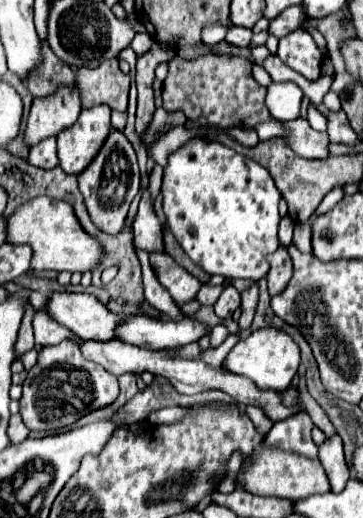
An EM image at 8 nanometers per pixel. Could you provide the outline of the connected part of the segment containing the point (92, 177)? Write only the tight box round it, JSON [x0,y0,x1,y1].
[78,129,140,233]

